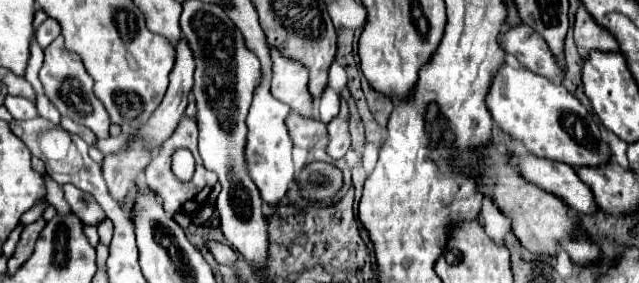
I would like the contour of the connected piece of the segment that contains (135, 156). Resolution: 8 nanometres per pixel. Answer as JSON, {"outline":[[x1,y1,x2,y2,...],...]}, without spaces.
{"outline":[[185,37,179,39,179,43,175,45,177,49,177,59,175,59,175,67,169,75,169,87,167,87,167,93,165,93,165,99,163,103,155,109,155,113,151,115,151,119,139,129,133,133,129,145,125,147,125,151,119,151,119,153,109,153,105,155,103,159,103,177,107,181,107,187,111,191,111,195,121,203,123,197,129,193,129,187,133,187,133,183,137,181,137,175,141,171,145,171,147,163,151,161,151,153,157,151,157,147,171,137,171,133,175,131,179,119,183,117,185,113,185,107,187,107,187,95,189,91,193,89,193,73,195,73,195,61,193,61,193,51,187,43]]}

